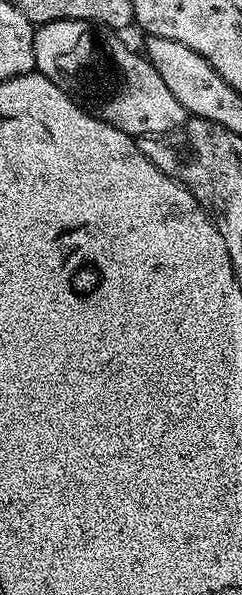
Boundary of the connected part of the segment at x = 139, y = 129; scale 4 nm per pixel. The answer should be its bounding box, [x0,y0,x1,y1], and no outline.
[31,20,189,138]

